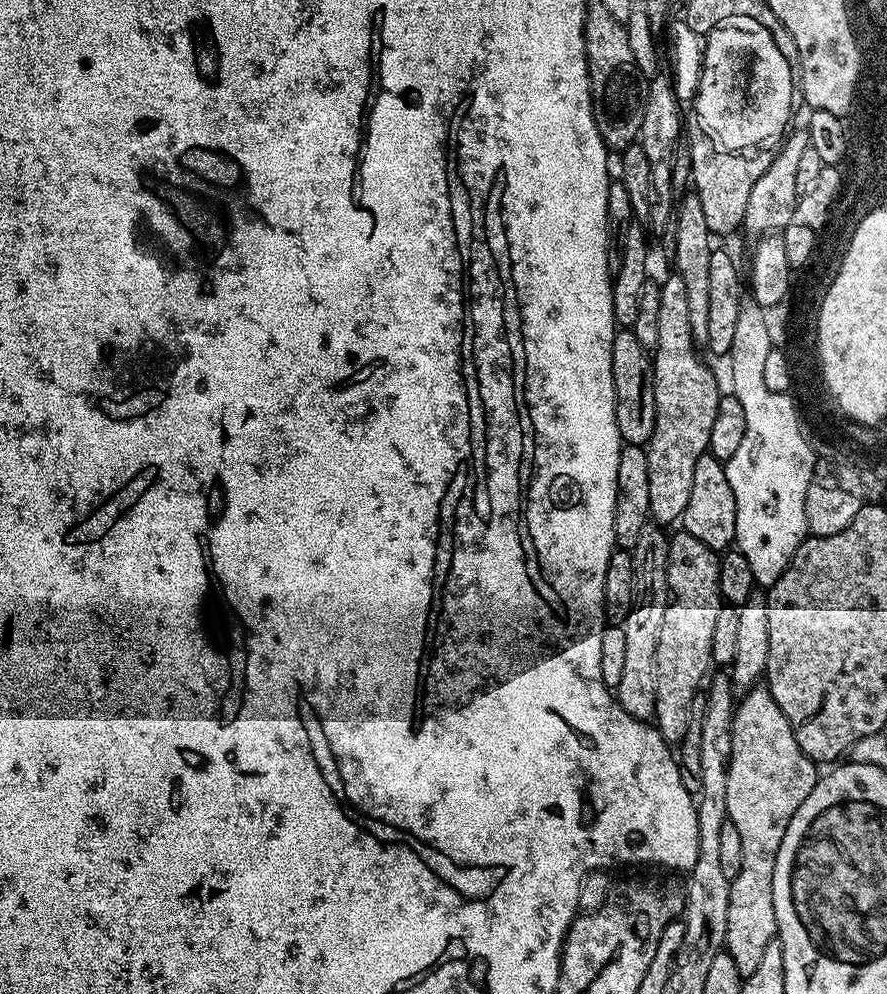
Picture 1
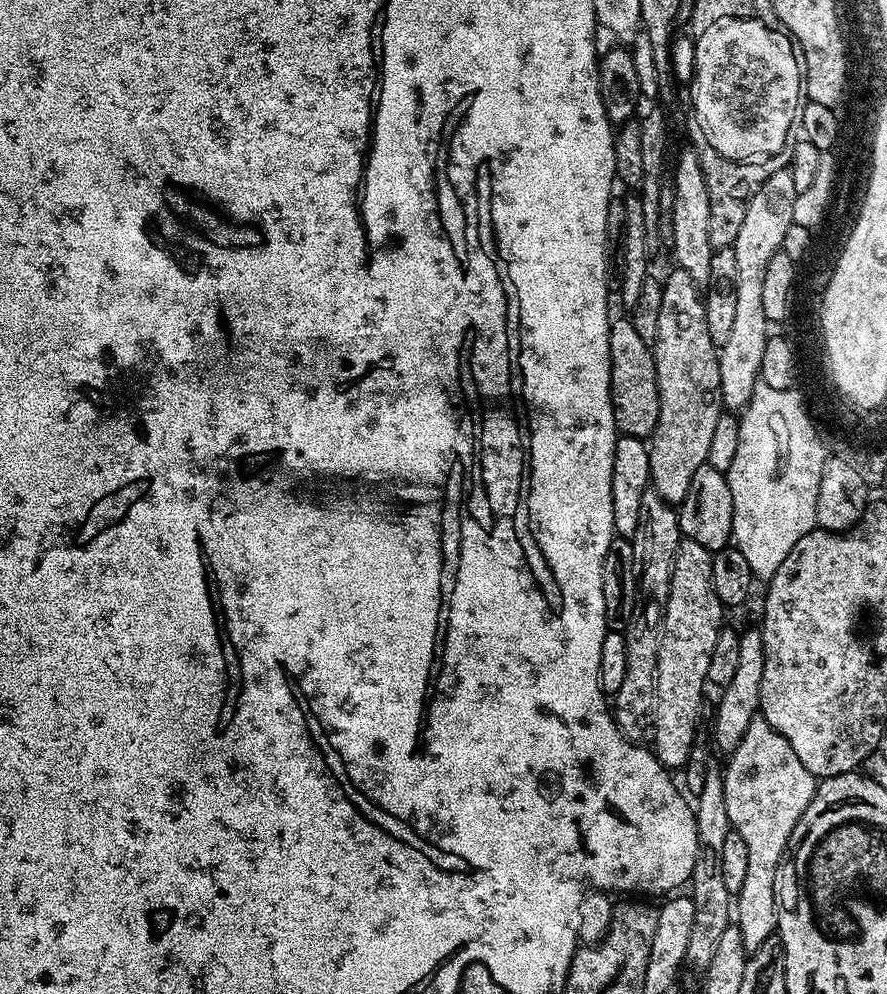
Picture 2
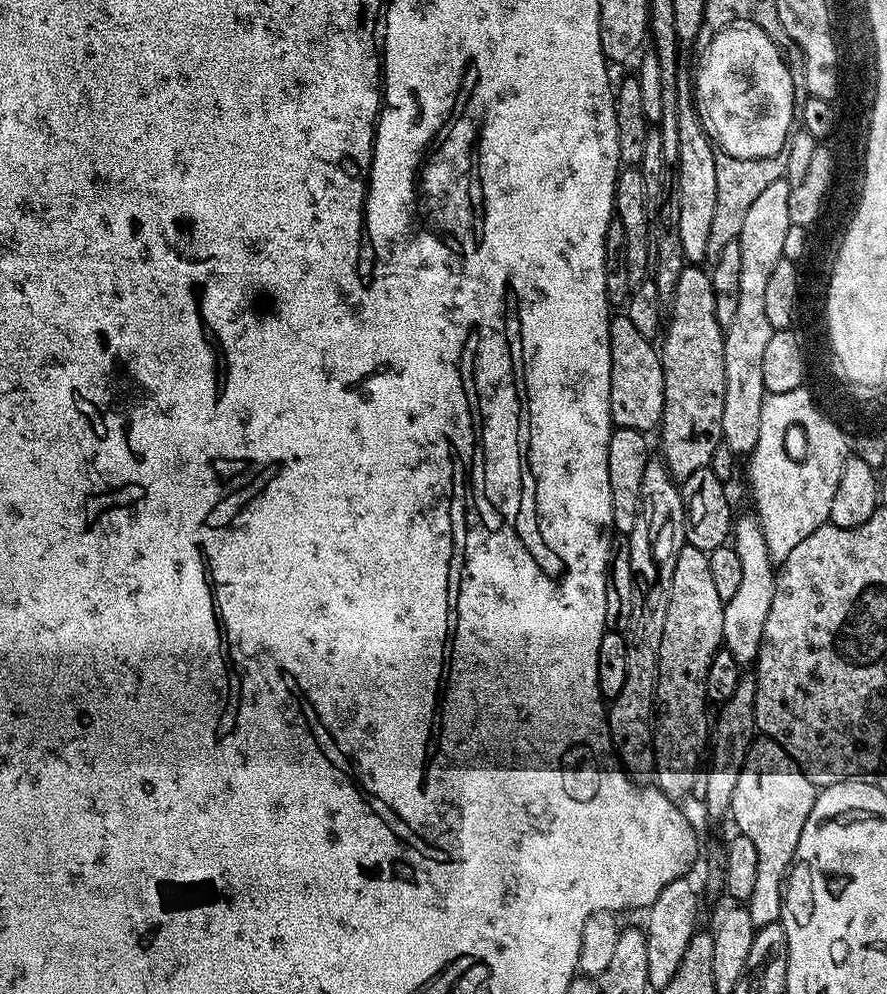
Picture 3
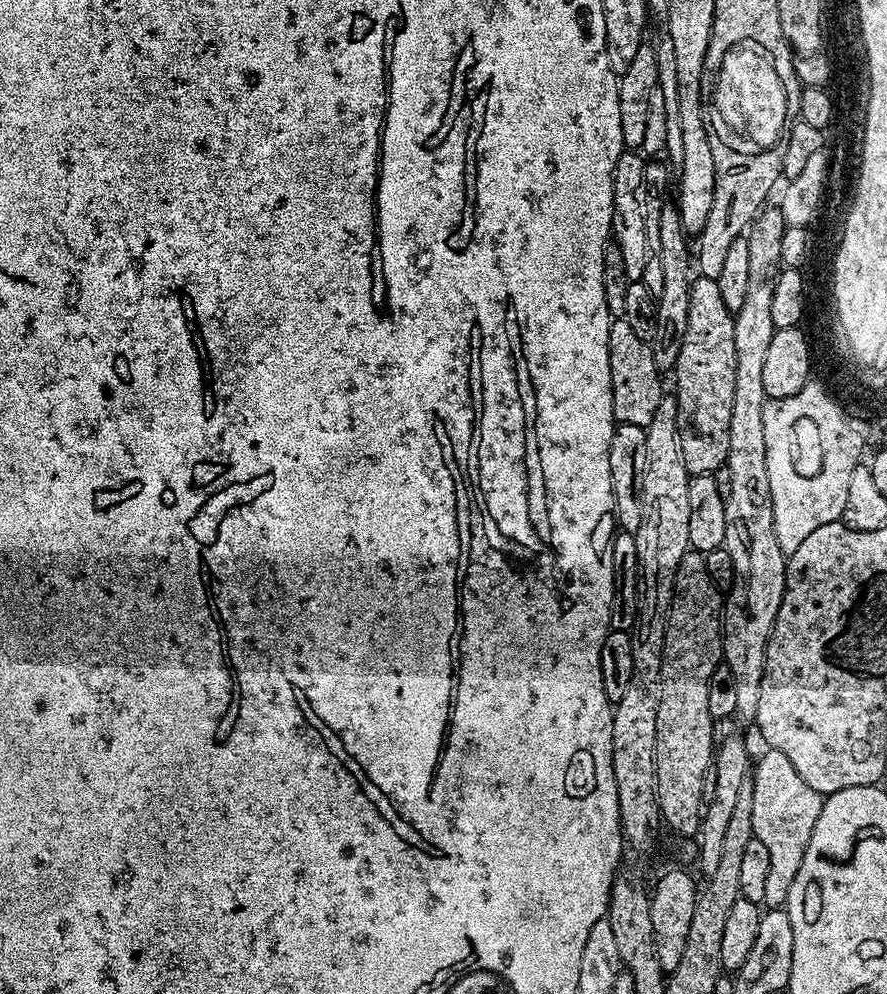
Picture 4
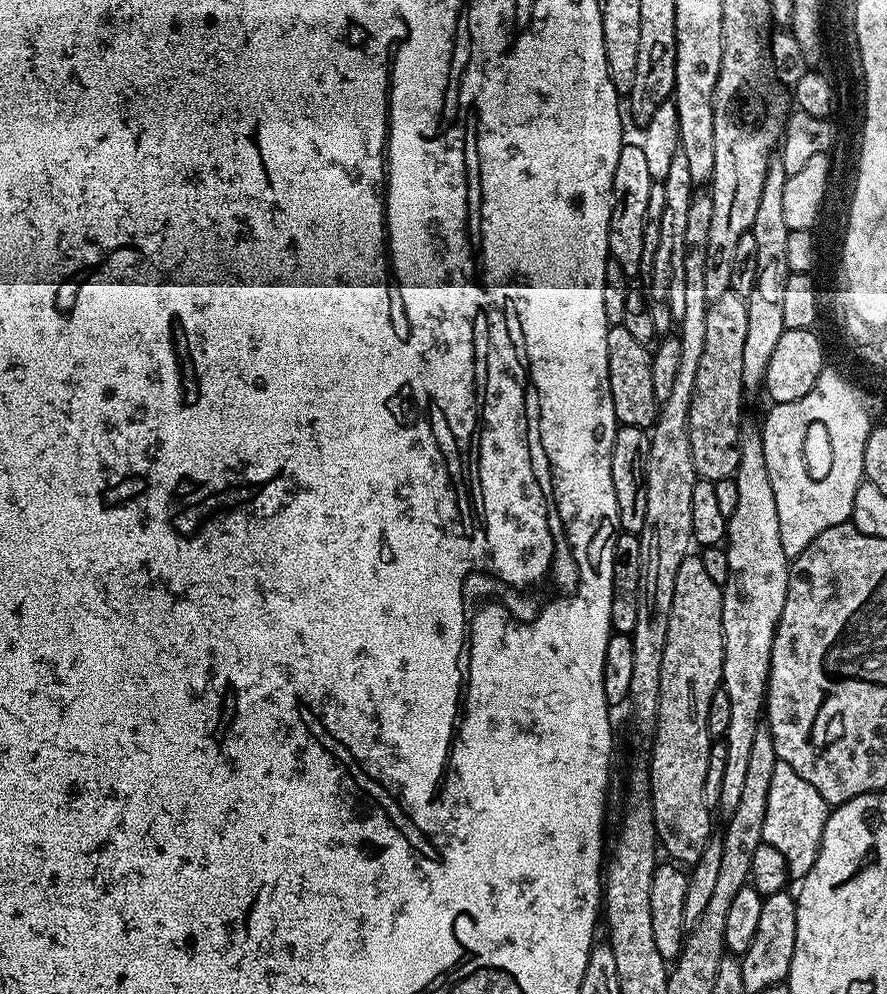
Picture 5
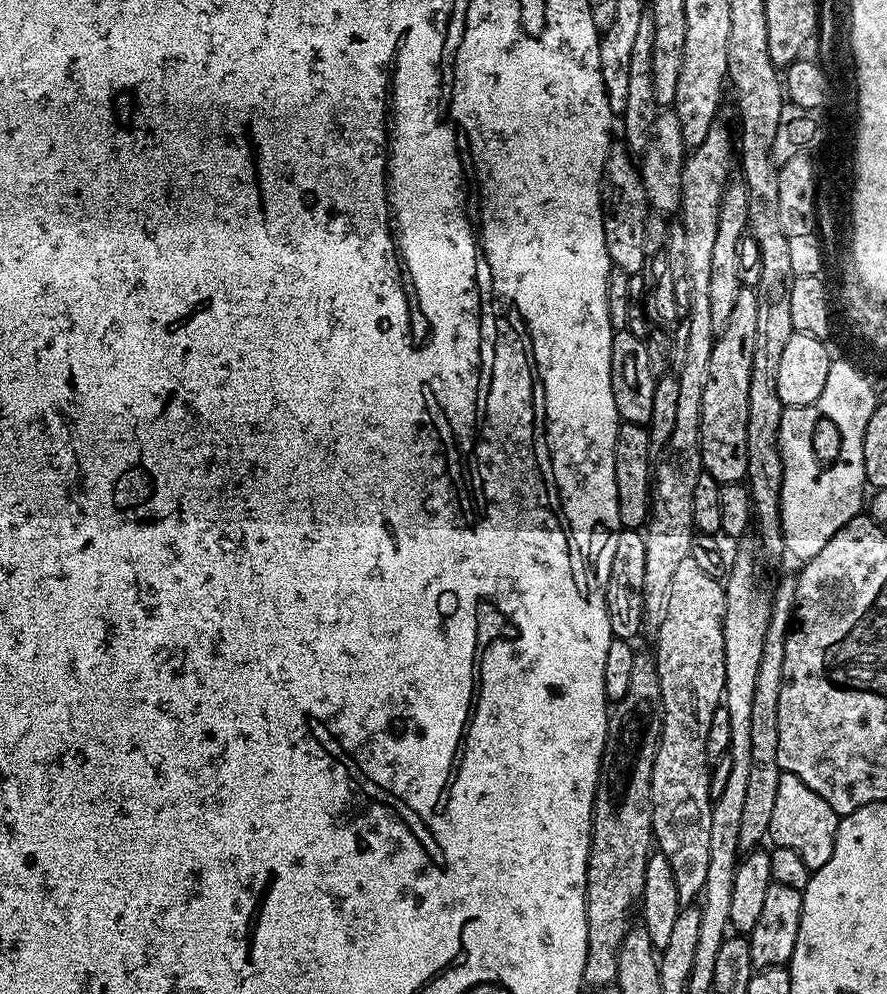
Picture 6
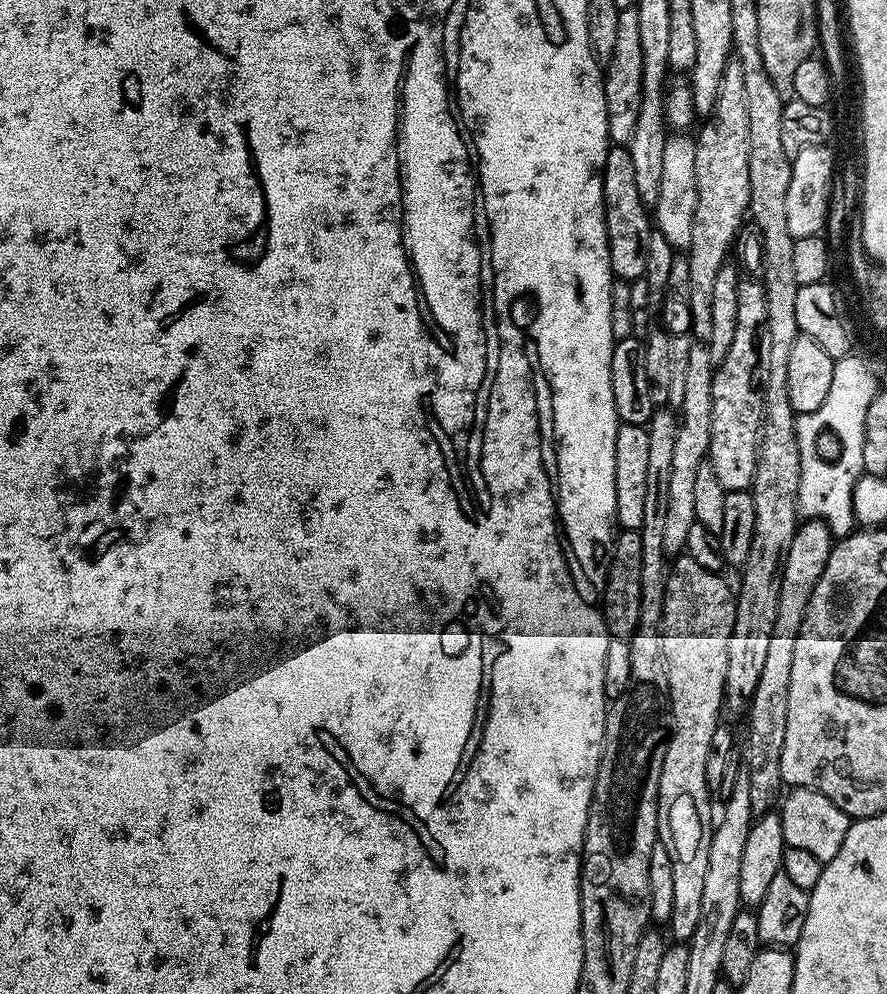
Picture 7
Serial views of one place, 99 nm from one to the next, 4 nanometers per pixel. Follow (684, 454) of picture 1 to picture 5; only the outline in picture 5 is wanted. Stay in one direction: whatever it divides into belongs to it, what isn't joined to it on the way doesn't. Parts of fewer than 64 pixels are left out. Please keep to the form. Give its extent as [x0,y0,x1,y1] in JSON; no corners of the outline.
[688,290,746,481]

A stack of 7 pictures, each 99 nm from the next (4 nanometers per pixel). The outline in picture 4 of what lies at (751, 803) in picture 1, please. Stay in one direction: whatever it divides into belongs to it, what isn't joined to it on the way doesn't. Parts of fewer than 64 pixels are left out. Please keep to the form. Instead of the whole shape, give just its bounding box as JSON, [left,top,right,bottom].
[750,748,824,909]

